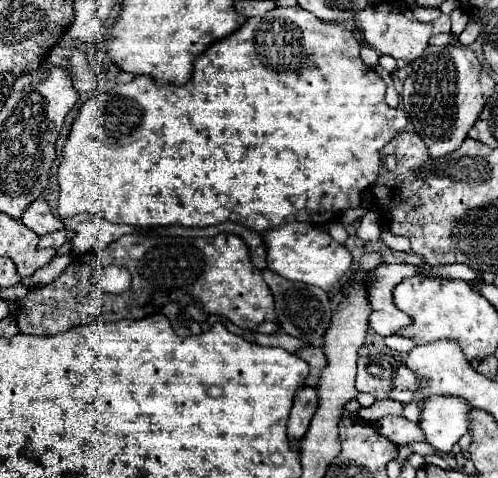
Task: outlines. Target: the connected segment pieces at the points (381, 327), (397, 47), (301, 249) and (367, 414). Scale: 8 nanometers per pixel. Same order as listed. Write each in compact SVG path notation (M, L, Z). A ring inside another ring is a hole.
M380 265L372 271L370 285L368 285L368 301L370 301L370 327L378 335L392 335L398 329L410 325L410 317L400 313L400 309L392 301L392 289L406 277L419 275L420 271L414 265Z
M380 1L380 3L372 3L366 9L362 9L360 13L356 13L356 27L362 29L364 41L370 47L374 47L380 55L390 55L394 59L414 61L428 47L428 39L434 33L450 33L450 17L440 15L438 21L420 23L412 15L412 11L406 7L404 1L396 1L396 3Z
M286 223L278 229L268 229L262 233L266 245L266 263L268 267L286 277L288 281L298 281L306 285L316 285L324 291L338 287L340 279L352 265L352 255L344 245L338 245L328 233L312 223Z
M389 399L379 400L374 402L370 407L362 408L357 413L357 418L363 422L373 422L388 414L402 415L403 408L404 403L398 403L398 401Z

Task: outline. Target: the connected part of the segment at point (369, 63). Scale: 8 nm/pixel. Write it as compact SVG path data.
M364 45L362 49L360 49L360 57L362 57L362 61L366 63L366 67L370 67L370 69L374 69L376 65L378 65L378 53L374 51L374 49L370 49L368 45Z

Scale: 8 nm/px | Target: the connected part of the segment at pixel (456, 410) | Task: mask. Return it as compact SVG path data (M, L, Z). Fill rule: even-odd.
M430 397L420 405L420 429L436 451L452 455L452 447L468 431L470 407L462 399Z

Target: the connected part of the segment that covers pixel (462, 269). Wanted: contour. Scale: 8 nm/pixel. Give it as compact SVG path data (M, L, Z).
M464 264L444 265L440 267L430 267L430 271L434 275L440 275L444 279L461 279L466 282L474 283L478 279L482 279L480 271L474 271Z

